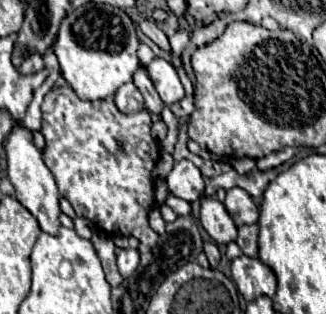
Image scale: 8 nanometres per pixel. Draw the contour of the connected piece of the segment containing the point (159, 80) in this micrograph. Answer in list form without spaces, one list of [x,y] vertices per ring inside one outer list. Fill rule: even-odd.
[[[155,58],[149,64],[149,78],[153,80],[153,84],[155,84],[161,100],[167,106],[179,102],[185,96],[183,86],[181,86],[179,76],[177,76],[177,70],[173,68],[171,62],[167,62],[163,58]]]

